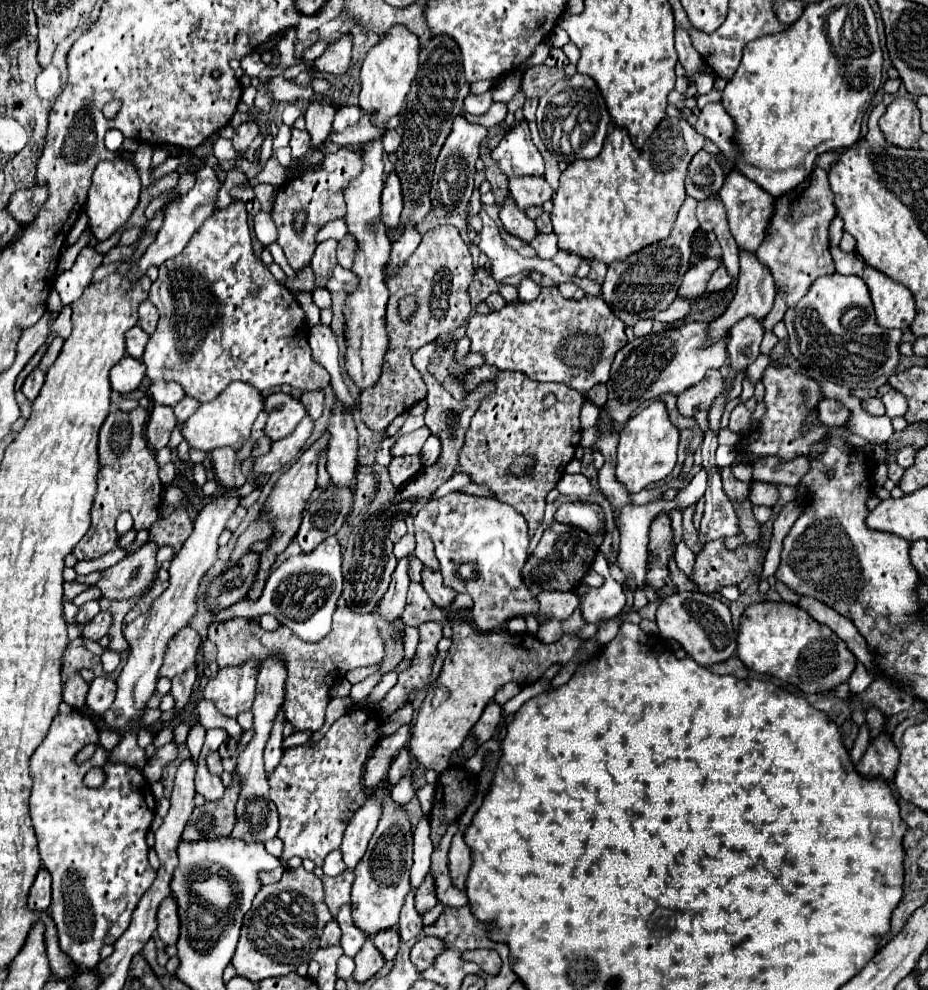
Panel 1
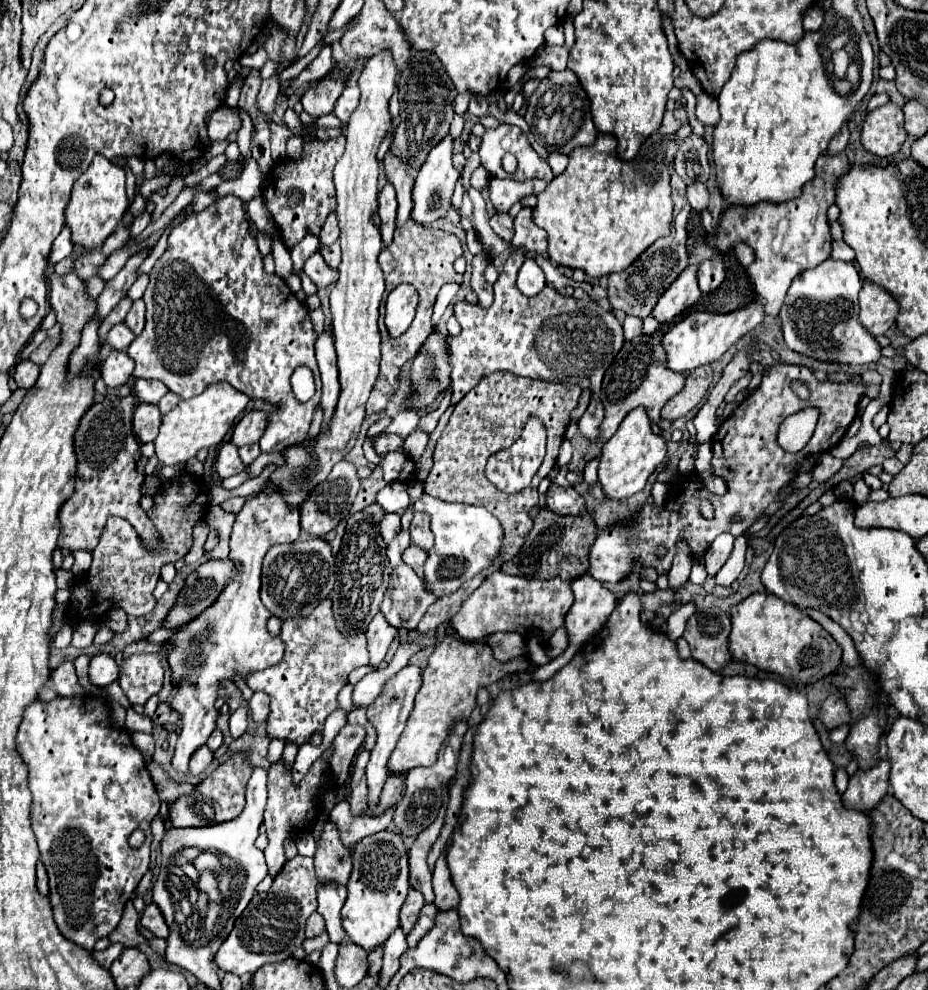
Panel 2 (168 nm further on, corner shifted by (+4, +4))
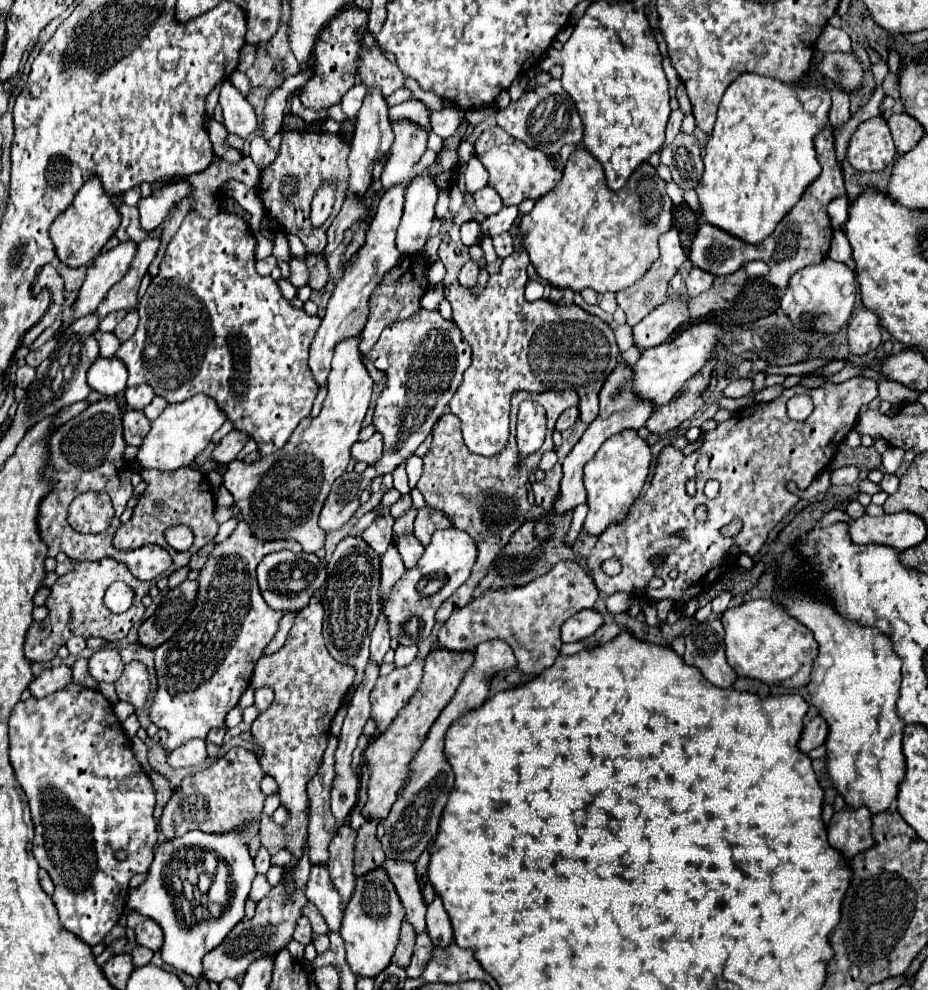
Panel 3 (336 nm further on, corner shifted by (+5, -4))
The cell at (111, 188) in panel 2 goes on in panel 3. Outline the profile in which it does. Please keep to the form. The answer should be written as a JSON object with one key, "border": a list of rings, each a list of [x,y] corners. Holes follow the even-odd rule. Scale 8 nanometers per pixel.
{"border":[[[97,177],[89,179],[89,183],[85,183],[85,187],[77,193],[73,207],[69,207],[69,211],[65,211],[65,215],[59,215],[49,227],[49,235],[55,245],[57,259],[61,263],[65,263],[67,267],[81,267],[81,265],[93,261],[99,255],[101,247],[117,231],[119,221],[121,221],[121,217],[115,211],[111,199],[105,195],[105,191],[101,191],[101,181]]]}

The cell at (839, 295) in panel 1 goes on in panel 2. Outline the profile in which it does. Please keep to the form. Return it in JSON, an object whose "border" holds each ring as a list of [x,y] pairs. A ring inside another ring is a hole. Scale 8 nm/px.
{"border":[[[826,259],[818,267],[804,271],[790,285],[790,293],[780,311],[780,323],[784,331],[786,345],[802,355],[828,363],[848,363],[848,365],[870,365],[876,363],[880,353],[880,343],[870,331],[858,321],[858,293],[862,279],[858,269],[846,261]]]}

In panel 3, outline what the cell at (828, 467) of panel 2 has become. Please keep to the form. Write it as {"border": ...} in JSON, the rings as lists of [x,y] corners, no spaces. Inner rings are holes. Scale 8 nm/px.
{"border":[[[841,467],[831,473],[831,483],[833,485],[851,485],[857,481],[857,475],[859,475],[857,467]]]}

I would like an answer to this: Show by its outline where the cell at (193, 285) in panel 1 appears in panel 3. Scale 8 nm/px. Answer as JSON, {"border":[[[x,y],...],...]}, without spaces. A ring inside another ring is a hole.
{"border":[[[189,211],[187,217],[183,219],[181,227],[173,235],[169,247],[167,247],[167,253],[165,253],[165,257],[161,261],[159,275],[151,281],[145,297],[141,299],[141,303],[137,307],[139,325],[137,325],[135,335],[131,339],[127,339],[125,343],[121,343],[115,357],[119,361],[123,361],[127,371],[129,371],[127,387],[147,383],[155,391],[155,395],[163,397],[167,403],[181,403],[181,401],[185,401],[185,399],[189,399],[189,397],[193,397],[197,393],[205,393],[207,397],[211,397],[219,405],[219,409],[225,413],[225,417],[233,423],[235,431],[247,433],[259,445],[261,455],[271,455],[271,453],[279,451],[287,443],[287,439],[291,437],[291,433],[295,431],[299,421],[311,413],[313,399],[317,395],[319,385],[311,375],[311,369],[307,365],[307,357],[309,357],[309,345],[311,345],[311,341],[313,341],[313,337],[317,333],[317,327],[321,325],[321,319],[317,315],[307,315],[303,309],[293,309],[291,303],[281,295],[277,283],[271,277],[261,277],[255,271],[255,243],[257,243],[255,235],[251,233],[249,225],[237,215],[219,213],[213,219],[203,219],[195,211]]]}

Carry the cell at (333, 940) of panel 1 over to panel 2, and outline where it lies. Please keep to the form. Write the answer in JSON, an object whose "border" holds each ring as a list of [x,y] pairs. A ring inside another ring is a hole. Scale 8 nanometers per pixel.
{"border":[[[320,913],[310,915],[310,919],[308,919],[308,923],[306,923],[306,937],[316,937],[316,935],[320,935],[322,931],[326,931],[326,923],[324,923],[322,915],[320,915]]]}

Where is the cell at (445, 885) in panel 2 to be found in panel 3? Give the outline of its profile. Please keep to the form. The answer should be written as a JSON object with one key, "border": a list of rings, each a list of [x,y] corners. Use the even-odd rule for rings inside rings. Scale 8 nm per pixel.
{"border":[[[435,897],[435,901],[427,907],[427,933],[433,941],[435,947],[449,947],[449,943],[453,941],[453,931],[451,931],[451,923],[449,923],[449,915],[443,909],[443,903],[439,897]]]}

